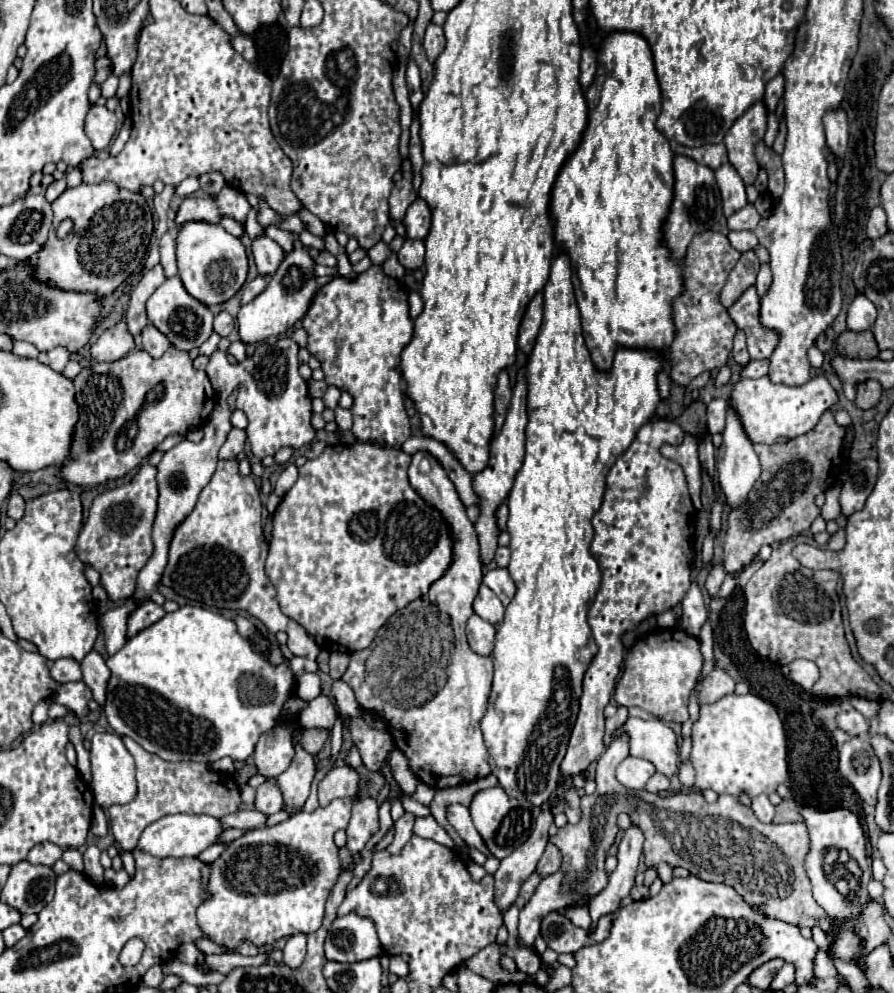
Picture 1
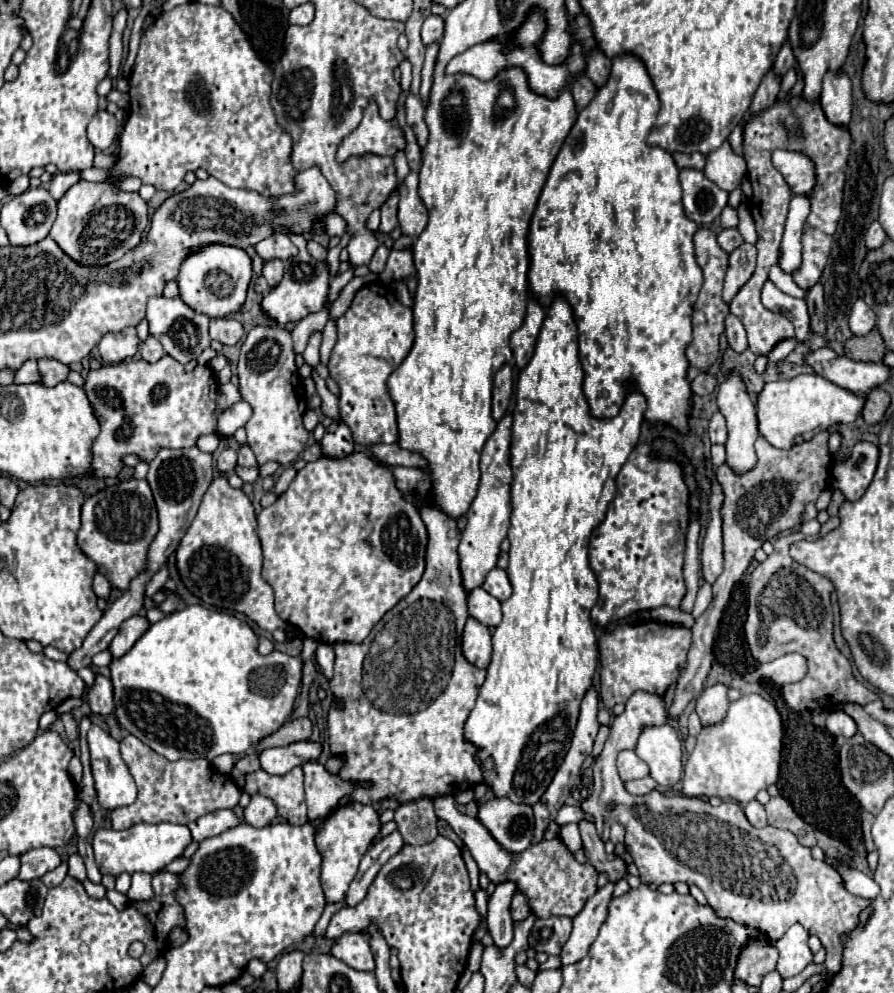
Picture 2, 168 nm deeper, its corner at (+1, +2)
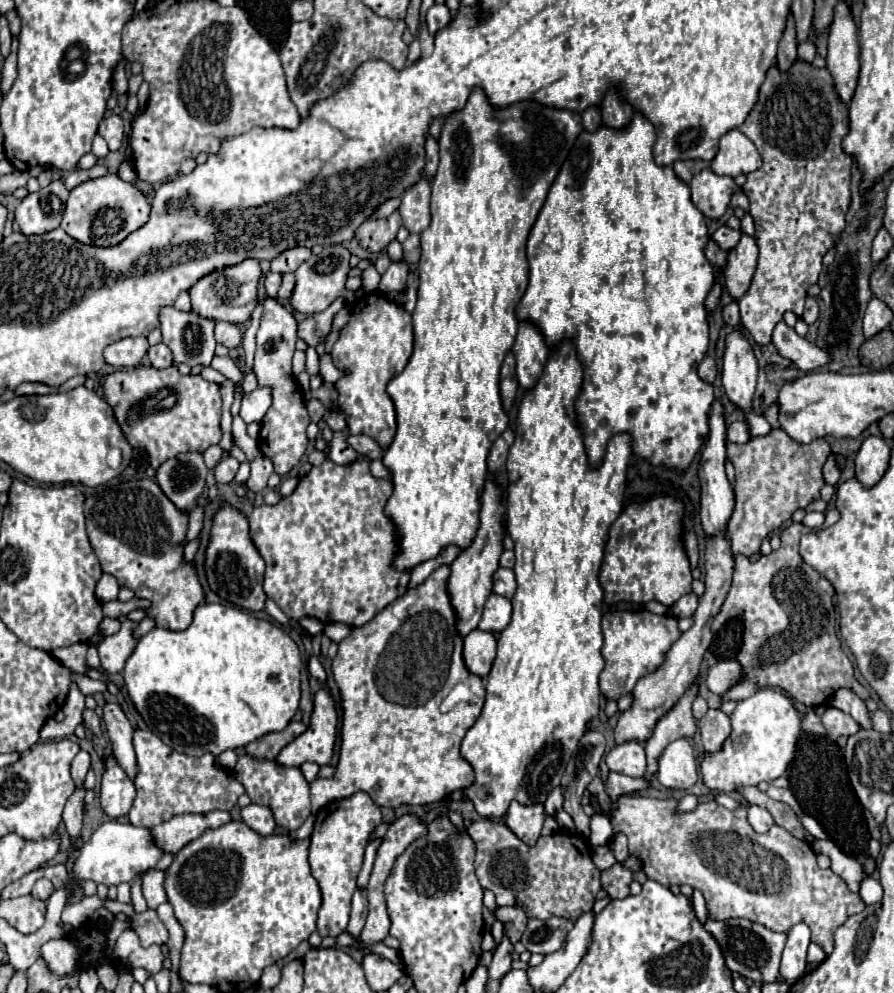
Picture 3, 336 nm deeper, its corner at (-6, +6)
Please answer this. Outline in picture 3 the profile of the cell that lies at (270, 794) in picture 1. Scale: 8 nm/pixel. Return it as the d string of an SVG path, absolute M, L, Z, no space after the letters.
M250 804L250 806L242 808L242 820L252 830L256 830L258 834L264 834L264 836L272 834L274 828L276 828L272 810L268 806L262 806L262 804Z

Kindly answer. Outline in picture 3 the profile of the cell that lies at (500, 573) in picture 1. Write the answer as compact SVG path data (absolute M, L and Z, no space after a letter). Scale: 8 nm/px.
M498 568L494 574L494 592L512 598L516 592L516 576L510 568Z

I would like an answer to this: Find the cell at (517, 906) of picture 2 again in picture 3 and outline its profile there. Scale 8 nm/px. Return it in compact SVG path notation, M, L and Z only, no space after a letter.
M514 904L512 908L496 908L496 916L498 920L502 920L508 928L508 936L512 940L512 944L516 944L522 934L524 934L524 928L528 924L528 916L524 912L524 908L520 908L520 904Z

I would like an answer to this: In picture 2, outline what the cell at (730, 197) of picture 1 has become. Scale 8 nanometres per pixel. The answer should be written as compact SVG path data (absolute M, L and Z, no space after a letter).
M723 142L721 148L707 154L707 164L703 168L705 176L727 192L733 192L737 188L737 184L745 176L745 170L745 158L735 154L729 142Z

